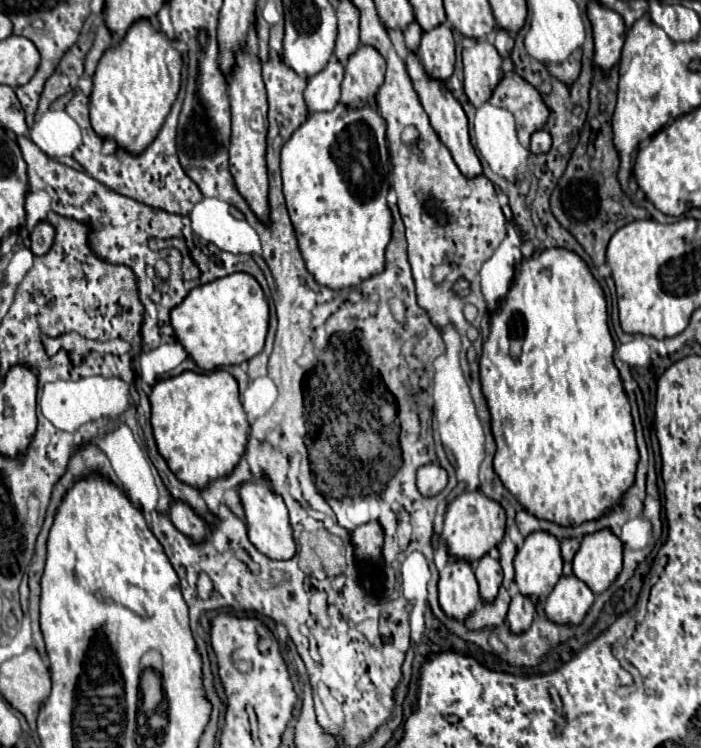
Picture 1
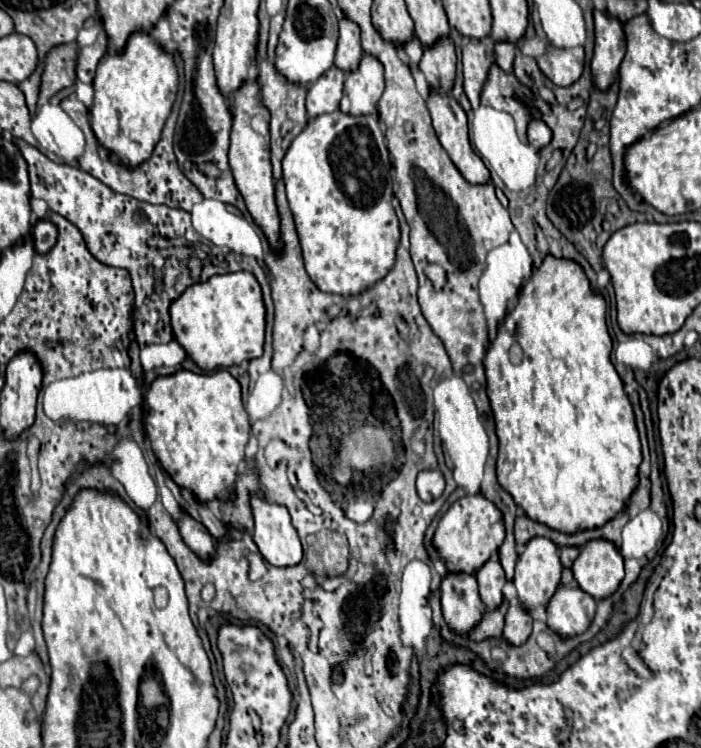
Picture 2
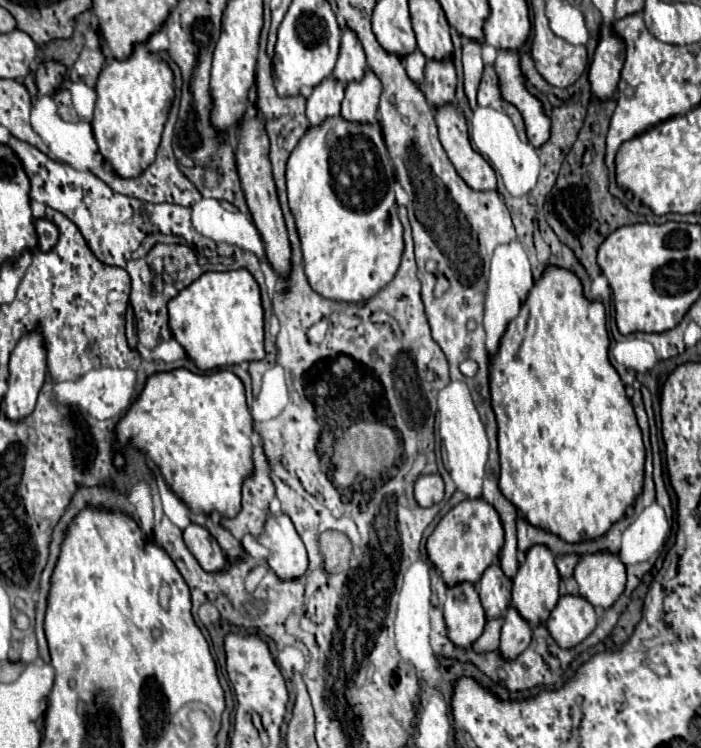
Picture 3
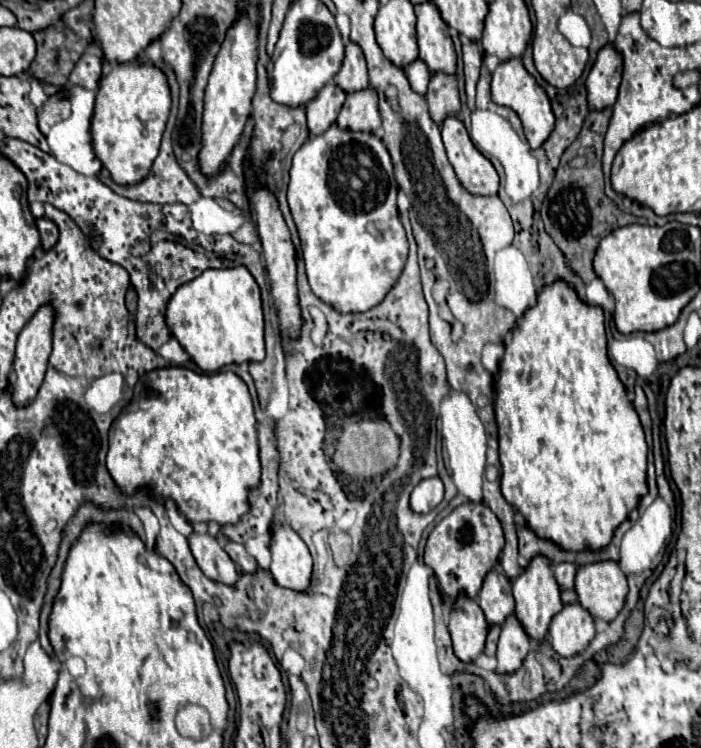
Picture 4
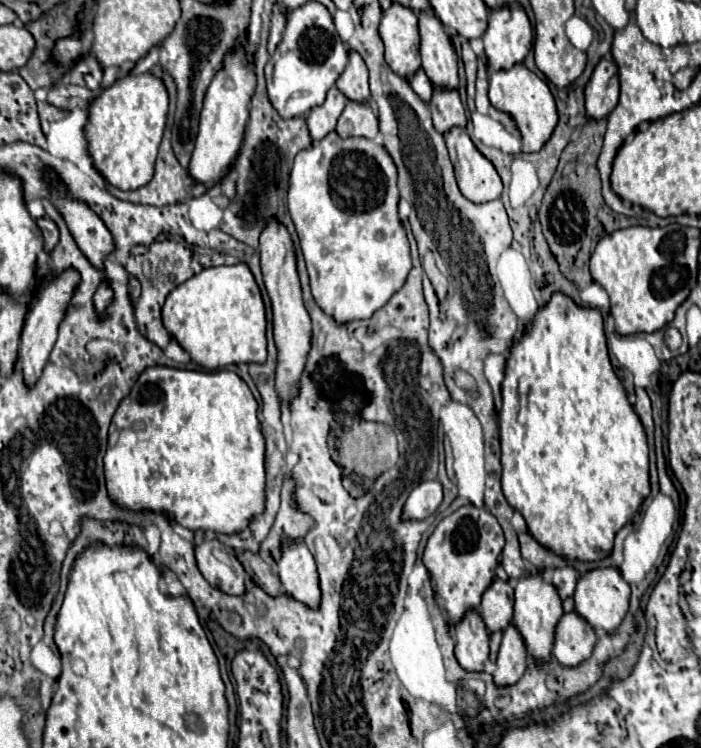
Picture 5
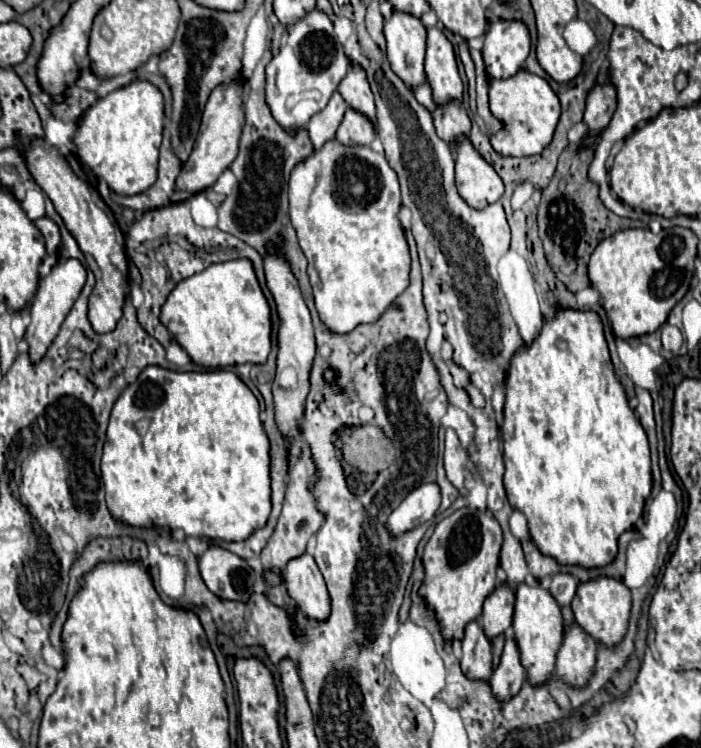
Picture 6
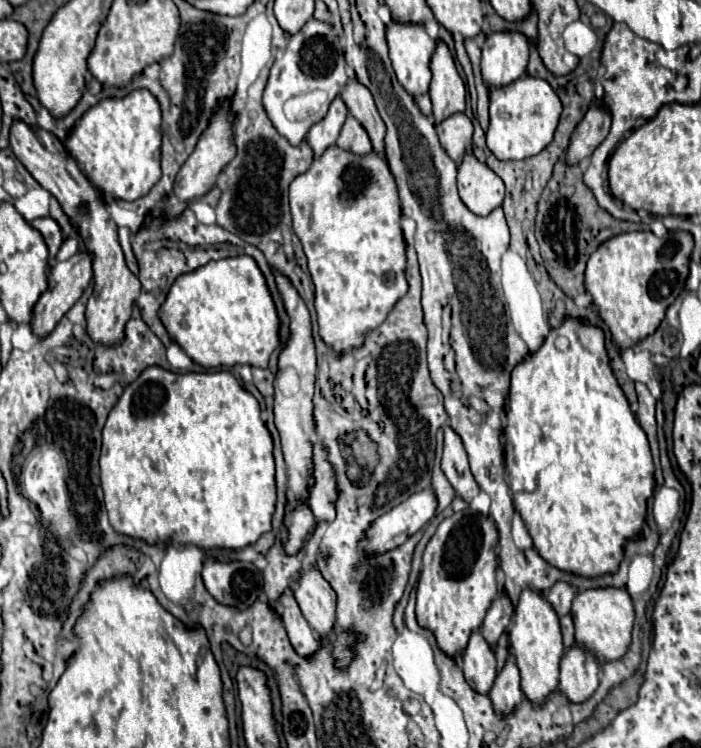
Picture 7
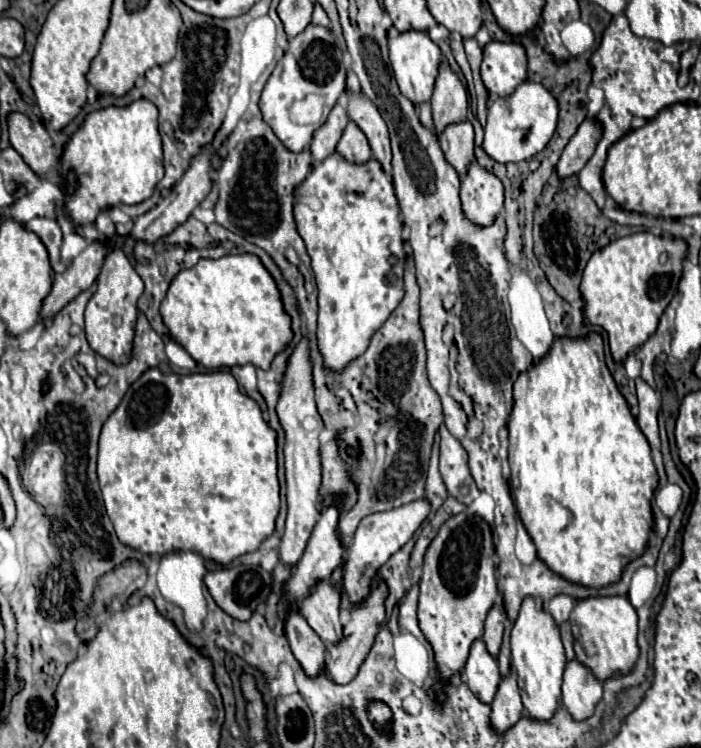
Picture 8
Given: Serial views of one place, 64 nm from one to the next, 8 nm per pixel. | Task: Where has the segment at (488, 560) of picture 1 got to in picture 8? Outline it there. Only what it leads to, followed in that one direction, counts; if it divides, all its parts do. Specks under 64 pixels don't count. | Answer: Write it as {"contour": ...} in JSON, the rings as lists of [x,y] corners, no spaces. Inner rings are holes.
{"contour":[[[492,606],[492,610],[486,616],[486,624],[484,624],[484,644],[488,648],[488,652],[492,656],[498,654],[500,644],[502,644],[502,634],[504,634],[504,620],[506,616],[502,614],[502,610],[498,606]]]}

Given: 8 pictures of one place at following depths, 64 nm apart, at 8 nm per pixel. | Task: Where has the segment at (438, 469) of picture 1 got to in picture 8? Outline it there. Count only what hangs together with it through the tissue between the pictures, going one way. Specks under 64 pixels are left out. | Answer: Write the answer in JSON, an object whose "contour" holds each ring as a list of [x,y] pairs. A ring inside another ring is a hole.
{"contour":[[[418,498],[404,506],[398,506],[394,510],[366,516],[360,522],[354,542],[348,550],[348,562],[346,562],[346,570],[344,570],[344,590],[346,590],[344,594],[346,594],[348,602],[358,602],[362,596],[368,594],[368,588],[376,576],[376,570],[414,536],[414,532],[428,518],[428,514],[430,514],[430,502],[426,498]]]}

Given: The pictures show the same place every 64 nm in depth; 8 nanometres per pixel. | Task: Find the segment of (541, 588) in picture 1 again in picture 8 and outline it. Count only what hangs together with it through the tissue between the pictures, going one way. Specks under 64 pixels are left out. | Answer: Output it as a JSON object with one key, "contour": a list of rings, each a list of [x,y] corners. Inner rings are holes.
{"contour":[[[526,596],[522,600],[518,618],[510,634],[510,644],[512,644],[512,668],[516,670],[516,676],[518,676],[518,688],[520,688],[520,696],[524,702],[524,712],[536,720],[552,718],[560,700],[566,654],[562,648],[560,630],[552,614],[544,610],[536,598]]]}

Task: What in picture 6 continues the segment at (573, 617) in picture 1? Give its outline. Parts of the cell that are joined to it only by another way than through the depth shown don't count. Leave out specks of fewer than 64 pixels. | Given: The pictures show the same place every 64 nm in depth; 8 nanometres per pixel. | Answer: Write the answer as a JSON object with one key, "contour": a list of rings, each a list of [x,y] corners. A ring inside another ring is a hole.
{"contour":[[[578,622],[564,626],[562,644],[556,654],[556,674],[572,686],[584,686],[594,670],[594,662],[596,640]]]}

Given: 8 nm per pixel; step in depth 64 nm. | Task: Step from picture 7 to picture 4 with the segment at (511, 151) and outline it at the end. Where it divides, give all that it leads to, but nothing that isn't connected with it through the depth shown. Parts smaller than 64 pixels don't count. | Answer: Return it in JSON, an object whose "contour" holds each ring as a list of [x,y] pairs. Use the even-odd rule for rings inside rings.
{"contour":[[[510,58],[510,60],[504,60],[496,66],[496,70],[492,74],[492,100],[496,104],[510,106],[514,112],[518,112],[522,126],[524,126],[526,140],[534,150],[546,142],[546,138],[550,136],[550,132],[554,128],[554,114],[552,114],[548,96],[536,84],[536,80],[526,72],[520,58]]]}

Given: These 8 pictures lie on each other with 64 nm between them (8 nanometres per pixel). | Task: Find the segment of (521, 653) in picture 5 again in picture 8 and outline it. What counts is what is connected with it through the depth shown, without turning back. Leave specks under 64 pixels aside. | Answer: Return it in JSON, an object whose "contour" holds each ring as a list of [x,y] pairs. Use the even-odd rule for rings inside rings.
{"contour":[[[510,670],[510,674],[506,674],[496,690],[496,696],[492,700],[492,726],[496,732],[504,732],[510,726],[514,726],[520,716],[522,716],[522,700],[520,700],[520,692],[518,692],[518,682],[516,682],[516,674],[514,670]]]}

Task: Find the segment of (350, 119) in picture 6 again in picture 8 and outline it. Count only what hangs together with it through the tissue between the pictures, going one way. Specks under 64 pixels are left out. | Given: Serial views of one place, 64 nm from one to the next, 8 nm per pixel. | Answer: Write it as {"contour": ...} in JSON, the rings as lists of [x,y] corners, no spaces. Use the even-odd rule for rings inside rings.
{"contour":[[[348,122],[336,150],[344,154],[344,158],[348,158],[350,162],[368,162],[372,158],[368,138],[354,122]]]}

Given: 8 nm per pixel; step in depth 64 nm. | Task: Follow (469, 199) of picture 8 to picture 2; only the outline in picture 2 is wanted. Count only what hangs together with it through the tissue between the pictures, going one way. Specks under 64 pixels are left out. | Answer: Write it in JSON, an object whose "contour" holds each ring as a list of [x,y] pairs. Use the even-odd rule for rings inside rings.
{"contour":[[[430,92],[426,98],[426,106],[428,112],[432,116],[432,126],[438,134],[438,140],[442,144],[442,148],[448,152],[448,156],[452,158],[452,162],[456,164],[456,168],[460,170],[460,174],[470,182],[470,184],[484,184],[490,182],[490,172],[486,170],[484,162],[480,160],[478,154],[474,154],[470,140],[468,140],[468,120],[466,120],[466,112],[462,110],[462,106],[450,96],[450,94],[438,94],[438,92]]]}

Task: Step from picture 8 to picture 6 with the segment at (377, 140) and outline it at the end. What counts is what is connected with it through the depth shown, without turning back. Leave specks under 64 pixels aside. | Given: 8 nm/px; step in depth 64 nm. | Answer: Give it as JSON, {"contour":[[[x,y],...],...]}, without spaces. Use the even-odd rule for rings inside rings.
{"contour":[[[350,64],[348,74],[342,78],[342,82],[338,84],[338,92],[342,94],[342,98],[348,102],[348,106],[352,106],[354,110],[366,114],[368,118],[372,118],[376,122],[376,108],[374,108],[374,98],[366,80],[366,72],[362,70],[362,66],[358,64]]]}

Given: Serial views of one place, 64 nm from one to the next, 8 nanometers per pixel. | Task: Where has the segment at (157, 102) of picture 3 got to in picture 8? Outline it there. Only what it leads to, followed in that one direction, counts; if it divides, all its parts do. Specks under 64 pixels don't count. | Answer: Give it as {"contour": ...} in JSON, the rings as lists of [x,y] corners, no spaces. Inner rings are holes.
{"contour":[[[138,98],[128,106],[106,106],[90,112],[64,148],[62,170],[68,168],[74,168],[78,178],[78,190],[66,196],[66,208],[76,226],[92,224],[104,208],[150,198],[164,176],[158,108],[148,98]]]}

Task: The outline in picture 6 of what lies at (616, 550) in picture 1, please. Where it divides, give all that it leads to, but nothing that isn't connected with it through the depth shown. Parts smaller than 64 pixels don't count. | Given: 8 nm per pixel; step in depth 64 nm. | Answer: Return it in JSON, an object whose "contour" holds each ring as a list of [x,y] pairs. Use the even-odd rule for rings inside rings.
{"contour":[[[598,576],[594,580],[578,584],[576,596],[572,600],[572,610],[574,610],[574,620],[598,642],[606,646],[618,644],[628,626],[628,616],[630,616],[630,588],[624,586],[622,580],[618,578],[608,578],[608,576]]]}

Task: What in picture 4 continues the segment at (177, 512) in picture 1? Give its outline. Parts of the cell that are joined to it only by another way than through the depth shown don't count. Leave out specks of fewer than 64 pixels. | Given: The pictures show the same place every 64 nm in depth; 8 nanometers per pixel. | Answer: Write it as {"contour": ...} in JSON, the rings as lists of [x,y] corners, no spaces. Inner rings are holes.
{"contour":[[[192,532],[188,536],[188,544],[190,544],[190,550],[192,550],[200,570],[208,578],[220,580],[220,582],[228,582],[228,584],[236,582],[236,578],[240,576],[240,570],[230,560],[230,556],[224,552],[224,548],[222,548],[218,538],[214,538],[210,534]]]}

